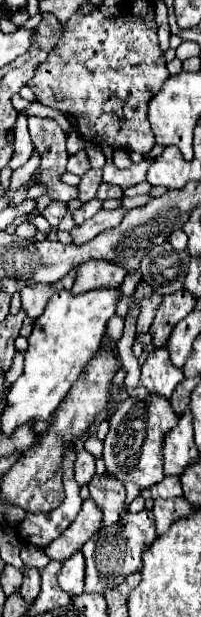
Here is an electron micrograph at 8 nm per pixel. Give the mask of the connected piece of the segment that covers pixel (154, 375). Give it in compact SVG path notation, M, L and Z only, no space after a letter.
M162 347L160 351L152 351L142 365L142 385L150 389L150 393L162 395L164 399L170 399L176 385L184 379L182 369L172 367L168 363L168 349Z

